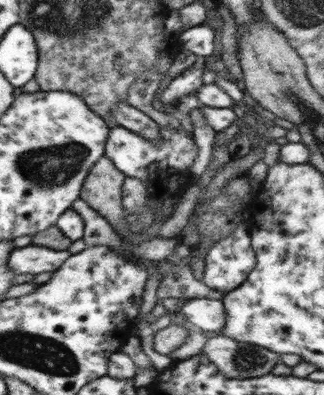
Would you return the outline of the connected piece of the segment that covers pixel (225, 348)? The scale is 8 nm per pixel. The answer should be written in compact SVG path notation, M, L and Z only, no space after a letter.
M222 334L209 338L203 351L212 364L228 378L256 378L272 372L280 356L260 346L238 342Z

